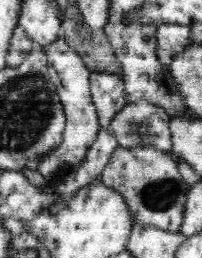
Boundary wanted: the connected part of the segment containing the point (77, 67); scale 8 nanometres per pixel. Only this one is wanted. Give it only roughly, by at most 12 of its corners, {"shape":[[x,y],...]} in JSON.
{"shape":[[62,36],[41,49],[66,118],[38,162],[50,180],[78,165],[100,125],[90,72]]}

